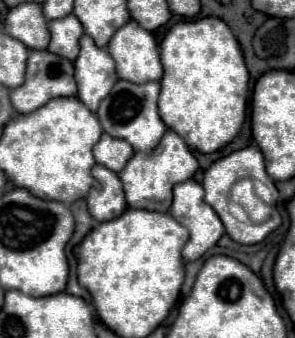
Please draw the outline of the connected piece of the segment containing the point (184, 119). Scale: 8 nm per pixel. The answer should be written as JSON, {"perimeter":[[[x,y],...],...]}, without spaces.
{"perimeter":[[[217,17],[175,23],[161,41],[161,63],[165,71],[161,77],[159,95],[159,115],[163,123],[175,133],[183,135],[183,141],[199,153],[213,153],[225,147],[239,133],[245,121],[249,95],[249,73],[243,61],[243,53],[227,23]]]}

